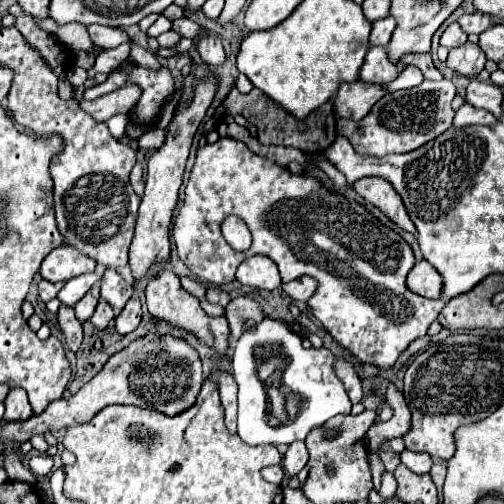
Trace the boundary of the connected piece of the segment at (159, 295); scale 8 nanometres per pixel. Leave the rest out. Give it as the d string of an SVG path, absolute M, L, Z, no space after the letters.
M161 269L145 287L145 297L147 297L147 309L149 313L157 319L157 321L167 321L171 323L173 327L181 327L189 333L193 333L199 343L211 347L215 351L215 355L219 359L225 359L227 357L227 349L229 349L229 325L227 325L227 319L225 317L209 317L199 301L189 295L185 289L181 289L181 283L179 283L179 277L171 271L171 269Z

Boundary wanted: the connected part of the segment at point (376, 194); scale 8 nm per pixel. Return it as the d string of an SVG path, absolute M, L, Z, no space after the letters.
M363 177L363 179L353 183L353 189L363 199L367 199L375 207L379 207L401 229L405 229L409 233L415 233L405 205L403 205L399 193L393 189L393 185L389 181L383 181L383 177Z

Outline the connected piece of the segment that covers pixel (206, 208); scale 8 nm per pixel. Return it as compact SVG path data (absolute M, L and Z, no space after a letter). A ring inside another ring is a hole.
M221 137L217 143L199 147L185 187L183 205L175 217L173 241L177 245L179 259L189 267L189 271L201 281L213 285L231 283L239 263L251 255L271 257L277 263L283 281L293 281L303 275L317 279L317 291L307 301L313 317L339 343L339 347L351 351L357 361L377 369L391 369L405 347L427 333L427 327L439 317L445 305L441 299L425 299L407 289L405 277L413 267L415 257L409 243L399 233L385 227L355 199L349 201L343 193L333 193L323 187L317 177L303 173L295 175L271 159L251 153L245 143L231 137ZM229 215L241 217L253 233L253 245L245 253L231 249L221 235L221 223Z

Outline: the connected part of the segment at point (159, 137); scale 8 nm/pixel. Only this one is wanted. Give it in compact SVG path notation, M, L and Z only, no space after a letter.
M151 129L149 133L145 133L139 139L139 145L141 147L155 147L155 149L159 149L161 141L165 141L165 129Z

